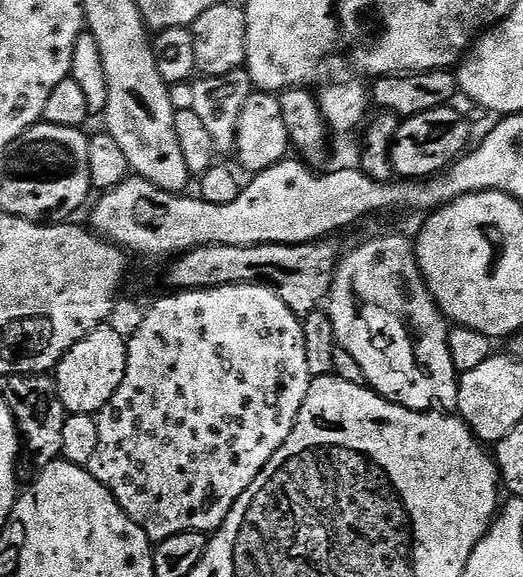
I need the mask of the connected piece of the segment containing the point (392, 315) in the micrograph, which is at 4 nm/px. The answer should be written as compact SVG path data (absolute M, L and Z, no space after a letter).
M378 235L352 248L347 255L345 252L334 271L328 314L337 346L356 357L360 369L364 369L366 383L379 395L413 411L441 409L450 413L457 408L460 373L452 365L452 353L448 353L448 323L426 288L411 240L409 243L402 235Z

